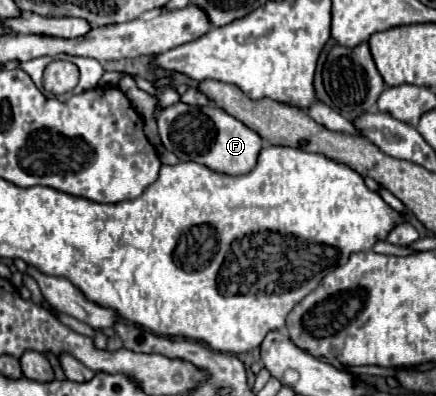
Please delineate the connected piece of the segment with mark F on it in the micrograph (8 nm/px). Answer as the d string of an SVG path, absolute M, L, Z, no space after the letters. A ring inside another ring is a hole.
M179 101L161 109L157 115L157 125L161 143L167 151L173 151L181 161L195 161L225 175L249 173L255 167L263 145L261 137L253 129L231 117L227 111L209 105L199 107Z

